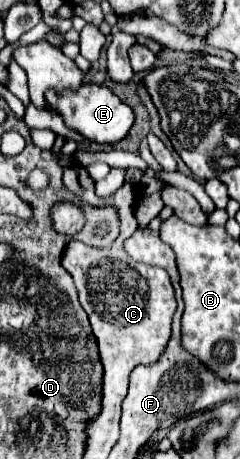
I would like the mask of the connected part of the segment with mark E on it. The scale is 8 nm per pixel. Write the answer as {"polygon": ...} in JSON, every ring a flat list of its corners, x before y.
{"polygon":[[81,85,77,91,63,91,61,95,55,95,55,91,45,93,47,103,63,117,65,125,73,131,79,131,89,141,95,141,99,145,115,145,123,141,133,123,135,115,129,105,125,105,113,91,109,91,105,85]]}

